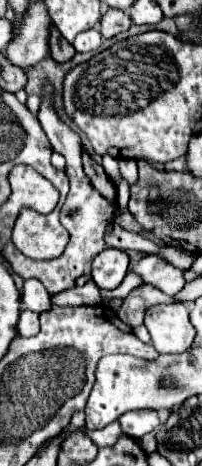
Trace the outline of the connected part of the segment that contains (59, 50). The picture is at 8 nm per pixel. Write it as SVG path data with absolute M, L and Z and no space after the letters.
M50 24L50 56L56 62L66 62L76 54L74 46L70 42L66 42L62 38L62 34L58 34L58 30L54 30L54 24Z

